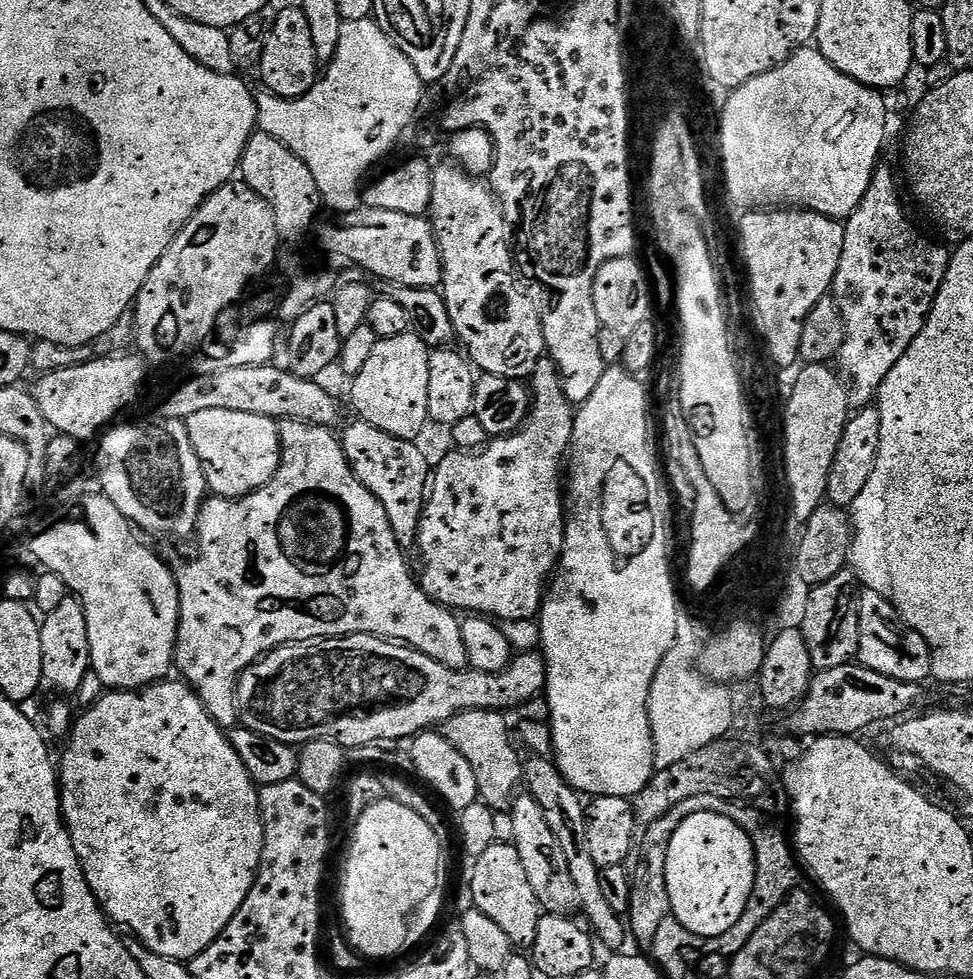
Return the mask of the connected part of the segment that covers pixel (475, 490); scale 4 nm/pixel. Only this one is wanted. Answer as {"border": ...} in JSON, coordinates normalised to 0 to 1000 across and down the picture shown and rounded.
{"border":[[[560,366],[553,370],[551,381],[545,386],[545,403],[547,416],[543,418],[543,427],[539,430],[534,440],[526,441],[522,445],[512,445],[503,448],[502,453],[492,460],[465,460],[461,466],[452,470],[452,475],[447,475],[442,502],[436,517],[436,528],[432,530],[432,544],[429,547],[432,576],[436,579],[436,589],[431,589],[430,596],[440,610],[458,621],[472,623],[477,627],[496,627],[511,634],[518,633],[547,633],[555,628],[555,623],[565,597],[565,589],[576,575],[576,566],[580,562],[580,537],[582,534],[582,498],[578,493],[576,477],[581,477],[582,467],[588,456],[588,430],[590,428],[590,414],[582,407],[576,396],[576,379],[570,370]]]}

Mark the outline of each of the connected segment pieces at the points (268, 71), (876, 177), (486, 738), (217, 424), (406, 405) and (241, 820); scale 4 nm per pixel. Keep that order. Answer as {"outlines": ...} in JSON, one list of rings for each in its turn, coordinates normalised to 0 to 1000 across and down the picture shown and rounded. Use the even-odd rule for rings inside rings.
{"outlines":[[[[307,6],[288,8],[282,18],[282,27],[271,44],[265,66],[270,89],[292,102],[307,102],[324,88],[331,74],[327,55],[323,55],[323,43],[319,36],[319,22]]],[[[909,170],[901,171],[886,206],[867,229],[865,264],[861,268],[859,283],[855,285],[853,295],[867,326],[867,351],[863,355],[861,376],[874,389],[874,409],[877,414],[892,415],[901,408],[911,382],[919,378],[923,366],[927,366],[935,349],[943,345],[974,279],[975,265],[975,254],[953,245],[933,226],[929,208],[925,205],[925,196],[921,193],[920,178]]],[[[483,725],[465,731],[454,741],[454,751],[483,778],[491,799],[491,817],[511,831],[521,830],[536,805],[539,780],[530,769],[528,748],[522,745],[523,732],[508,725]],[[526,756],[527,760],[526,761]],[[534,805],[534,806],[533,806]]],[[[203,419],[191,425],[195,451],[199,456],[199,464],[210,477],[210,486],[214,489],[214,497],[224,507],[256,507],[273,492],[282,488],[288,475],[288,433],[275,425],[265,423],[249,423],[245,419]]],[[[420,337],[417,341],[409,341],[405,345],[387,346],[383,360],[368,378],[368,382],[361,385],[362,413],[366,416],[365,424],[380,435],[388,435],[397,443],[405,443],[405,447],[428,449],[436,436],[441,436],[442,430],[439,419],[439,398],[442,387],[443,359],[436,346],[429,343],[427,338]]],[[[170,693],[163,699],[153,699],[150,703],[134,707],[108,706],[102,717],[87,726],[83,735],[81,732],[75,739],[68,756],[70,765],[66,768],[66,781],[63,779],[60,784],[60,800],[66,841],[76,860],[76,868],[82,877],[88,901],[100,919],[105,921],[112,941],[120,945],[128,944],[131,951],[154,970],[158,970],[158,974],[166,974],[176,981],[196,983],[200,977],[208,974],[208,970],[212,970],[212,966],[222,961],[224,954],[232,950],[236,938],[245,934],[249,921],[253,921],[253,913],[257,913],[263,900],[263,891],[267,887],[271,867],[271,837],[267,834],[265,802],[253,782],[249,782],[249,774],[240,766],[231,745],[222,741],[198,703],[193,702],[188,694],[177,694]]]]}

